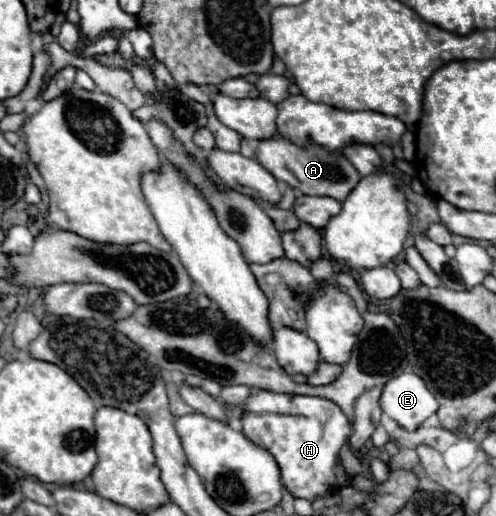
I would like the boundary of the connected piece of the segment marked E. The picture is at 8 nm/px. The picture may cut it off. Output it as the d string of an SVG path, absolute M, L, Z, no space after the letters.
M404 372L386 382L380 404L384 414L406 430L416 430L438 410L436 398L414 372Z

